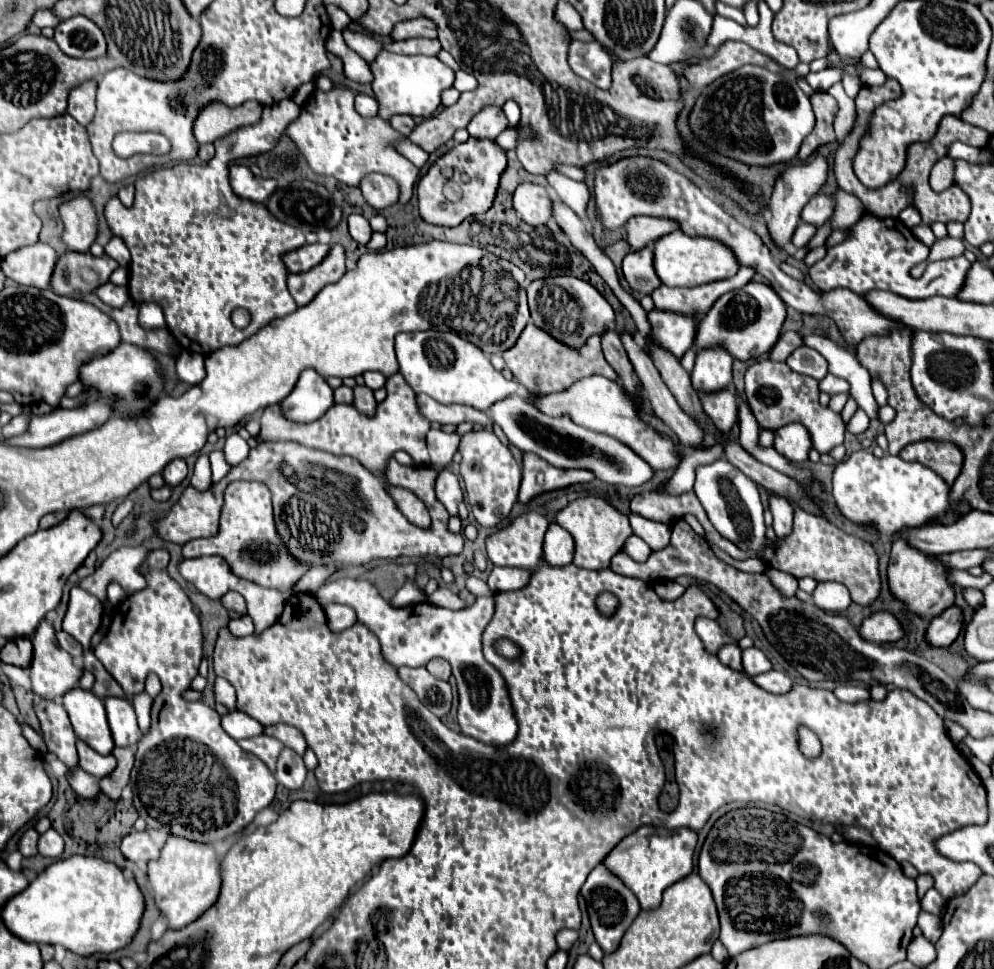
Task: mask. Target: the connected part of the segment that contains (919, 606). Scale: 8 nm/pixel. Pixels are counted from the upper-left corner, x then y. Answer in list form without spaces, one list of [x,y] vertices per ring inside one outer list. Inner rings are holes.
[[[904,541],[892,543],[892,555],[888,563],[888,587],[890,593],[898,601],[902,601],[914,615],[934,619],[954,603],[954,587],[946,581],[944,573],[946,567],[942,567],[940,563],[936,565],[936,561],[932,561],[928,555],[912,549]]]

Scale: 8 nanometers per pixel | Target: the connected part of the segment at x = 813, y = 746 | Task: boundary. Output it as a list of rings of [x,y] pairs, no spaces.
[[[800,727],[800,747],[802,747],[802,753],[806,755],[806,757],[818,757],[818,753],[820,753],[820,741],[816,739],[816,735],[810,731],[810,729],[806,729],[806,727]]]

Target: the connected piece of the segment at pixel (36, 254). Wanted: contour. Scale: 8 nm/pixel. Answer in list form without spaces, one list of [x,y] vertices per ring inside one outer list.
[[[34,243],[10,253],[2,261],[2,271],[18,285],[32,285],[38,289],[50,289],[52,267],[56,265],[56,253],[46,243]]]

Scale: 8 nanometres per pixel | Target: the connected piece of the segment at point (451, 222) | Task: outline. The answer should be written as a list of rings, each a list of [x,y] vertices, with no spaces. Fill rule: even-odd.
[[[470,137],[466,143],[456,145],[452,151],[442,155],[418,183],[418,211],[422,221],[440,227],[456,227],[466,217],[488,211],[496,197],[498,179],[504,169],[506,169],[506,155],[502,149],[496,147],[494,141],[480,141]],[[448,181],[454,181],[462,187],[462,199],[456,203],[444,197],[444,185]]]

